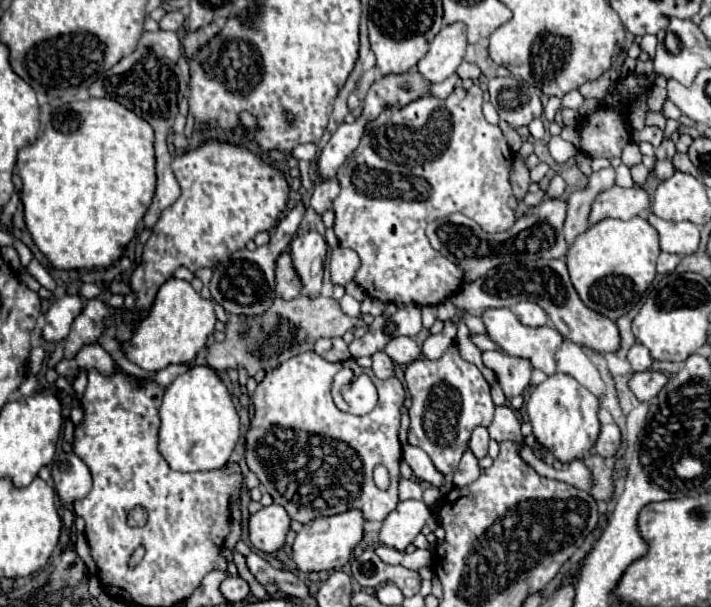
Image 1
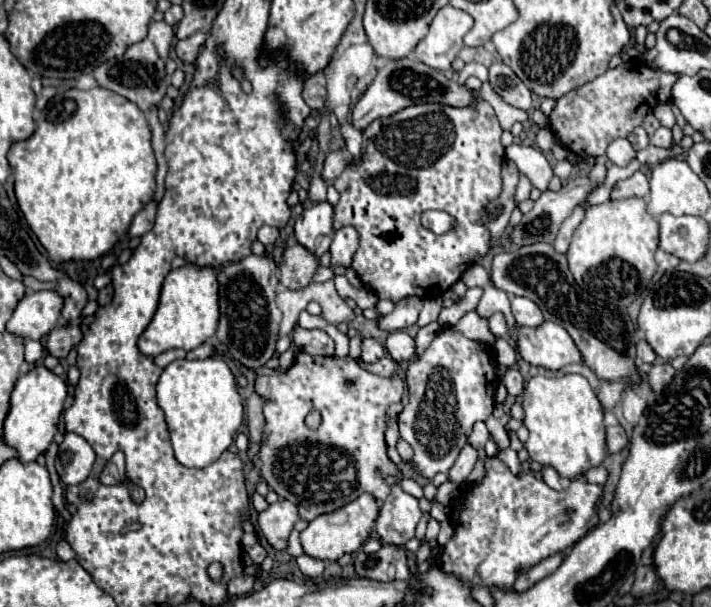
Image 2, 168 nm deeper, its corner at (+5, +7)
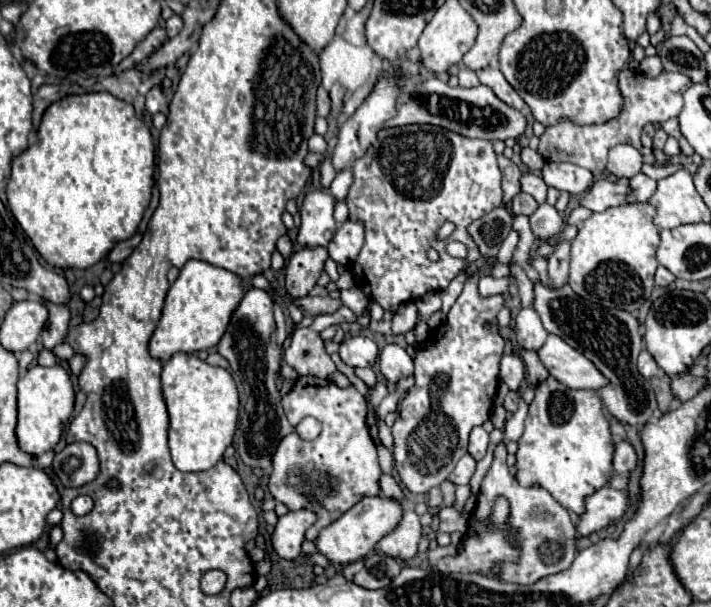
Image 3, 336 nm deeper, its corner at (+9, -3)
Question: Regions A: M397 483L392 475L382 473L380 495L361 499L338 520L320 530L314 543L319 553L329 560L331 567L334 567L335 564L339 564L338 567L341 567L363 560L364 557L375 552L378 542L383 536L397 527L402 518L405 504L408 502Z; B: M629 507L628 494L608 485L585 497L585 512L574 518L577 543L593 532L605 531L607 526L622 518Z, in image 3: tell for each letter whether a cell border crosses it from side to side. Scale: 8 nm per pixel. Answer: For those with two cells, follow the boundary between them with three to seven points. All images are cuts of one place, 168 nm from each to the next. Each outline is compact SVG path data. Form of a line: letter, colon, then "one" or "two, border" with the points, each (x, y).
A: two, border (380, 495), (391, 497), (404, 504)
B: one

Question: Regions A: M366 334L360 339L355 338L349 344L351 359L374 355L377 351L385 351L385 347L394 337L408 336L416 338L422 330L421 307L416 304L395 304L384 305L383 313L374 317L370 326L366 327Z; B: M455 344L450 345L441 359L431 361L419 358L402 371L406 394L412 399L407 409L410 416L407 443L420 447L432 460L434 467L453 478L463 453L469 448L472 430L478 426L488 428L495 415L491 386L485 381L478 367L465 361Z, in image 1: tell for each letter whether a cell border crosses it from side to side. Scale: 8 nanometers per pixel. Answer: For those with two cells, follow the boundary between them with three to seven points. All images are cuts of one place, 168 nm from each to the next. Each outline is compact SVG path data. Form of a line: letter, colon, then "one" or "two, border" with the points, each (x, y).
A: one
B: one

